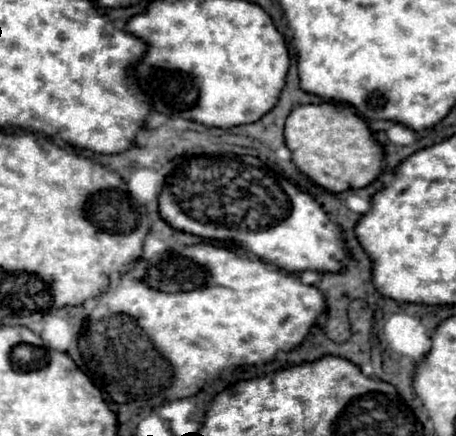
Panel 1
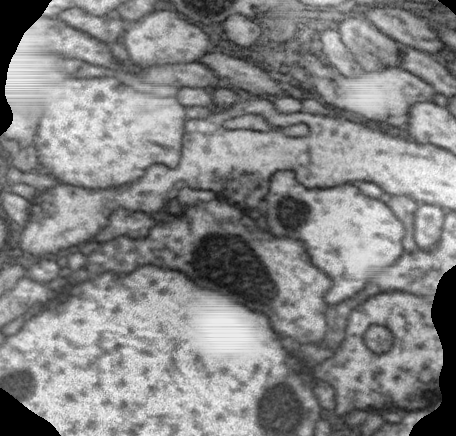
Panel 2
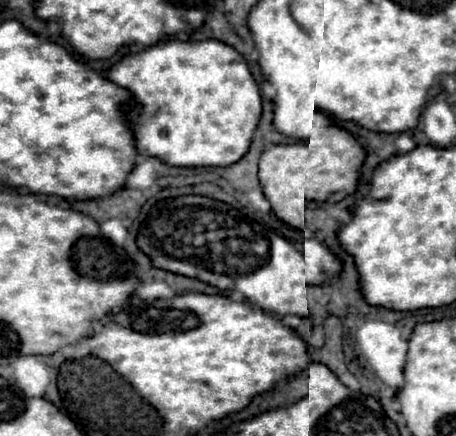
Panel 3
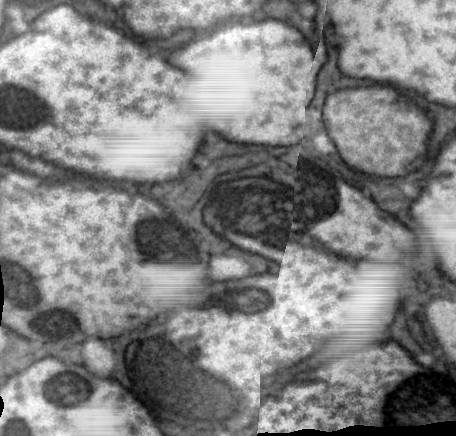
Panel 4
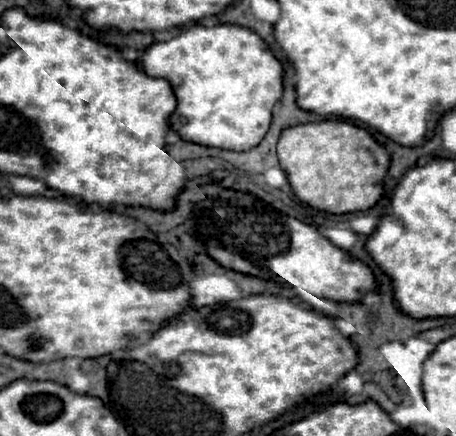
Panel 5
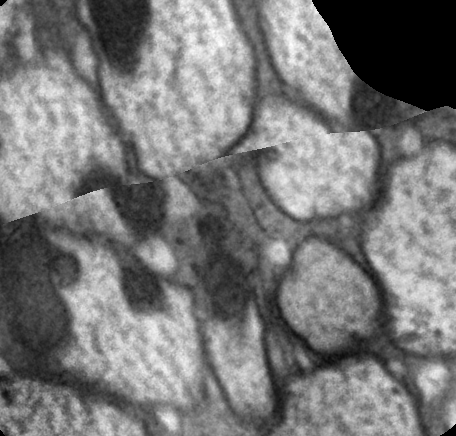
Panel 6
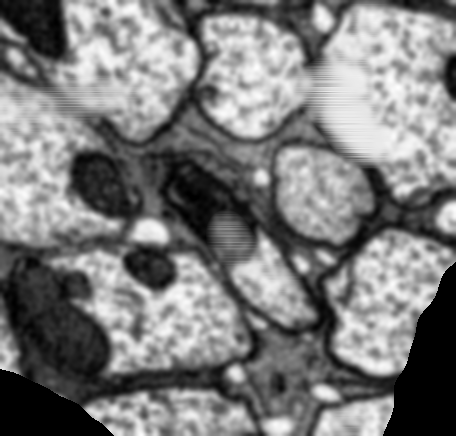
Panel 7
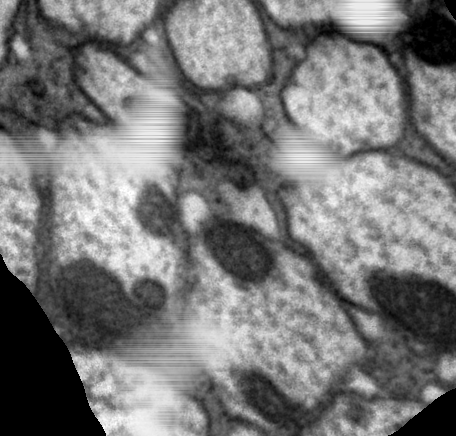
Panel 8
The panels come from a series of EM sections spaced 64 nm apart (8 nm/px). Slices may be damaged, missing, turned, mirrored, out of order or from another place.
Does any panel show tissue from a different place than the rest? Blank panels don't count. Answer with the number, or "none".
2

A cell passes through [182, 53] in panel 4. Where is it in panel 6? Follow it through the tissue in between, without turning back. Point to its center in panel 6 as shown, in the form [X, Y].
[326, 163]

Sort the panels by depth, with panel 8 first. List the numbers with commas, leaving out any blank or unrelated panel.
8, 6, 7, 5, 4, 3, 1

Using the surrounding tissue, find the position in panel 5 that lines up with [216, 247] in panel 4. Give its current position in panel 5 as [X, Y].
[191, 267]

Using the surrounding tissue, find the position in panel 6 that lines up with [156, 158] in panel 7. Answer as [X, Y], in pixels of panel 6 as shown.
[193, 186]

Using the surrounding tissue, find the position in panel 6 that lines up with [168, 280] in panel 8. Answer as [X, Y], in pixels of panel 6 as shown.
[86, 259]

